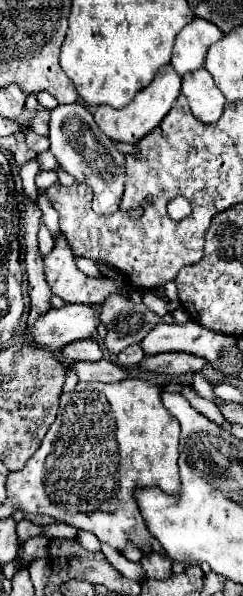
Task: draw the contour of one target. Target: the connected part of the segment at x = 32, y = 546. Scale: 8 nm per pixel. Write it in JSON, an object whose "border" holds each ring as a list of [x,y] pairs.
{"border":[[[37,535],[37,537],[31,537],[25,541],[25,551],[23,551],[23,557],[17,559],[17,567],[21,565],[27,565],[31,563],[33,559],[37,557],[47,557],[47,543],[51,539],[47,535]]]}

